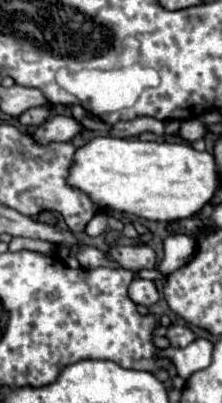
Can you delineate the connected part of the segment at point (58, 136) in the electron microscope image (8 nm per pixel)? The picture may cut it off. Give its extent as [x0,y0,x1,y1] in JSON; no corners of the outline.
[32,116,84,144]

